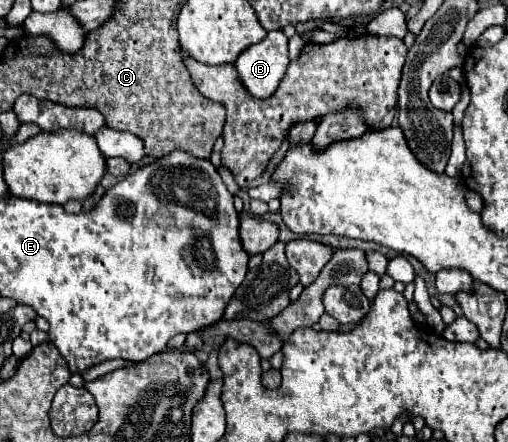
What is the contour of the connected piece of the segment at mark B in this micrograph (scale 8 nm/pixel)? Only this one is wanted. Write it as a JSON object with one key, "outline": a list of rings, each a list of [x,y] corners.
{"outline":[[[269,31],[263,41],[245,49],[235,61],[241,85],[255,99],[267,99],[275,93],[287,65],[287,37],[283,31]]]}

